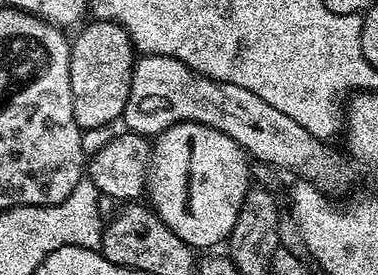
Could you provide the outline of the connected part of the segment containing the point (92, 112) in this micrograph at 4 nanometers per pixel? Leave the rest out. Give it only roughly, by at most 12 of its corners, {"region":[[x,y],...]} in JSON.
{"region":[[119,22],[73,37],[73,115],[83,131],[122,118],[137,49]]}

